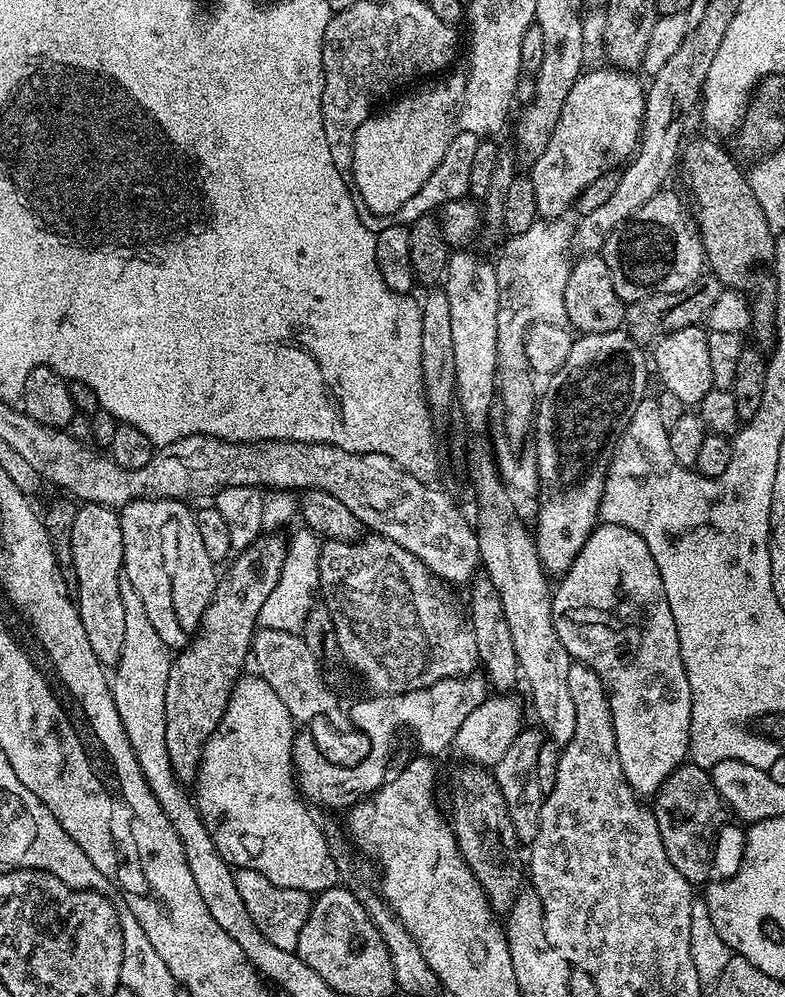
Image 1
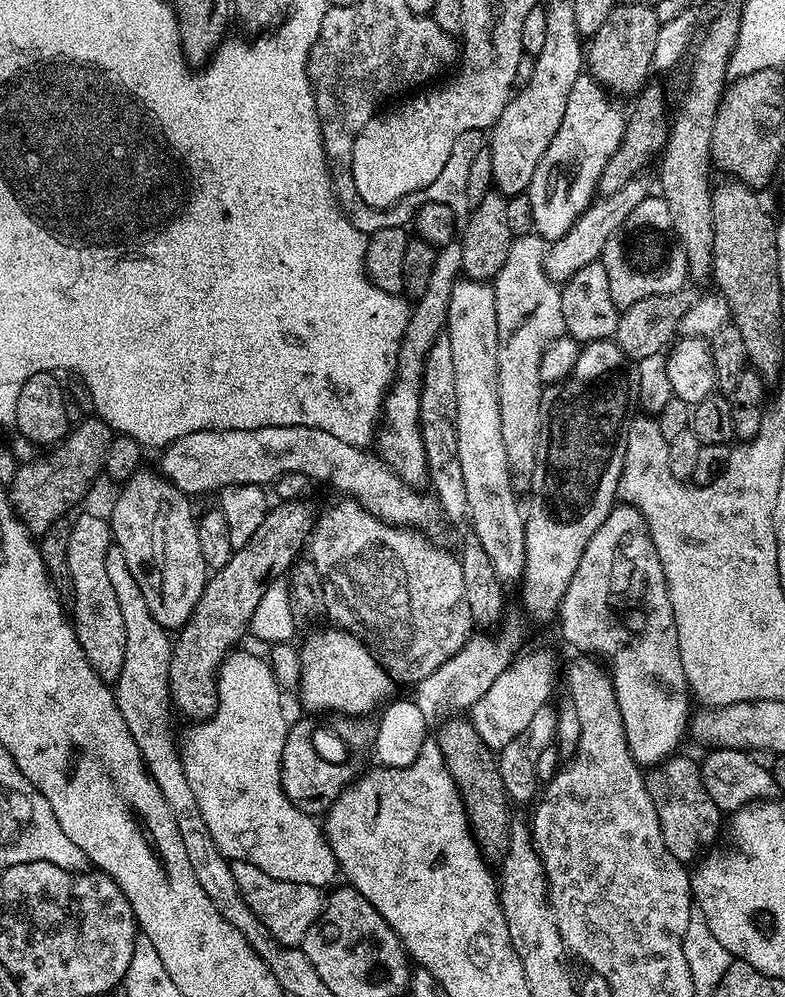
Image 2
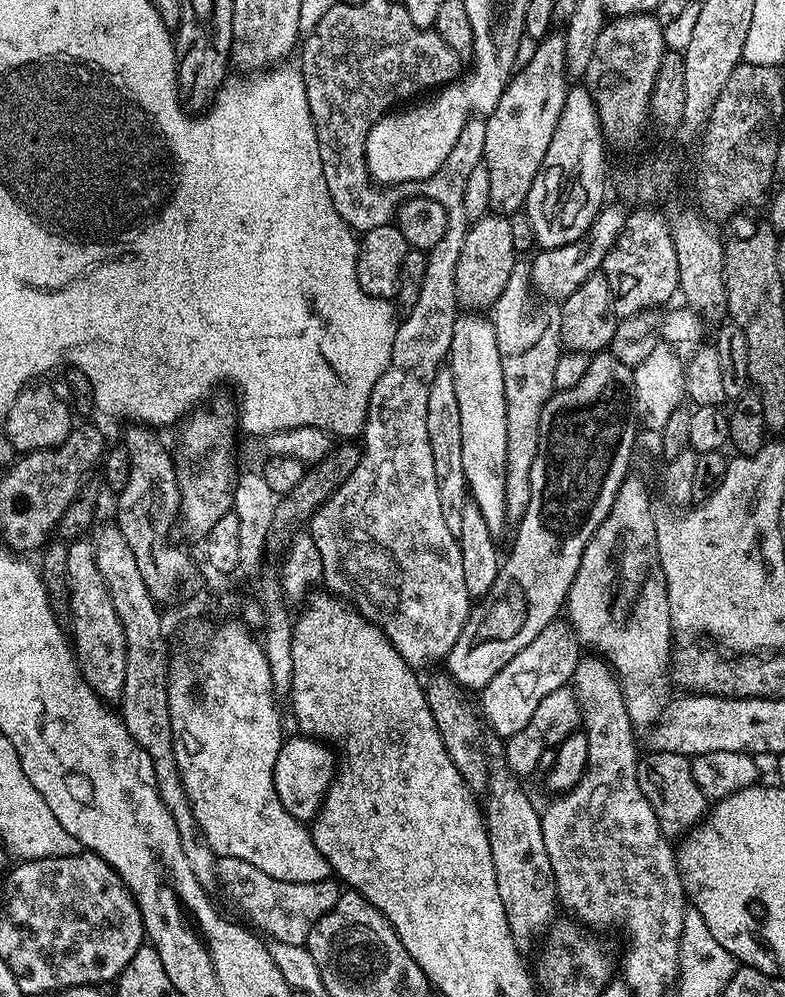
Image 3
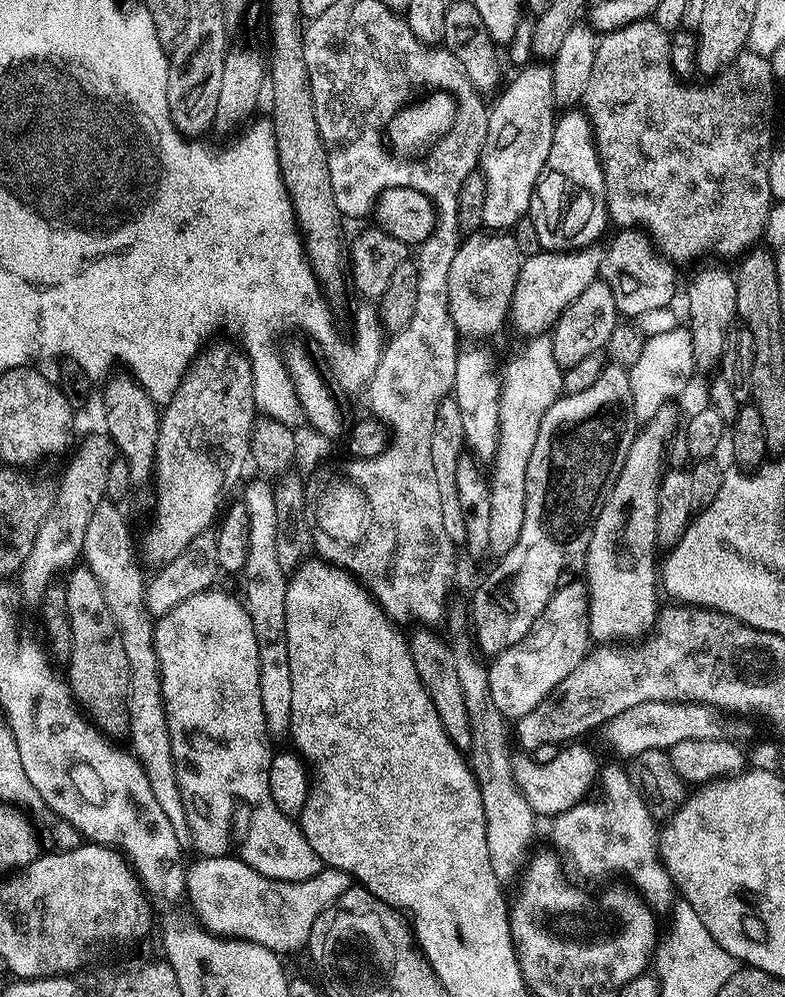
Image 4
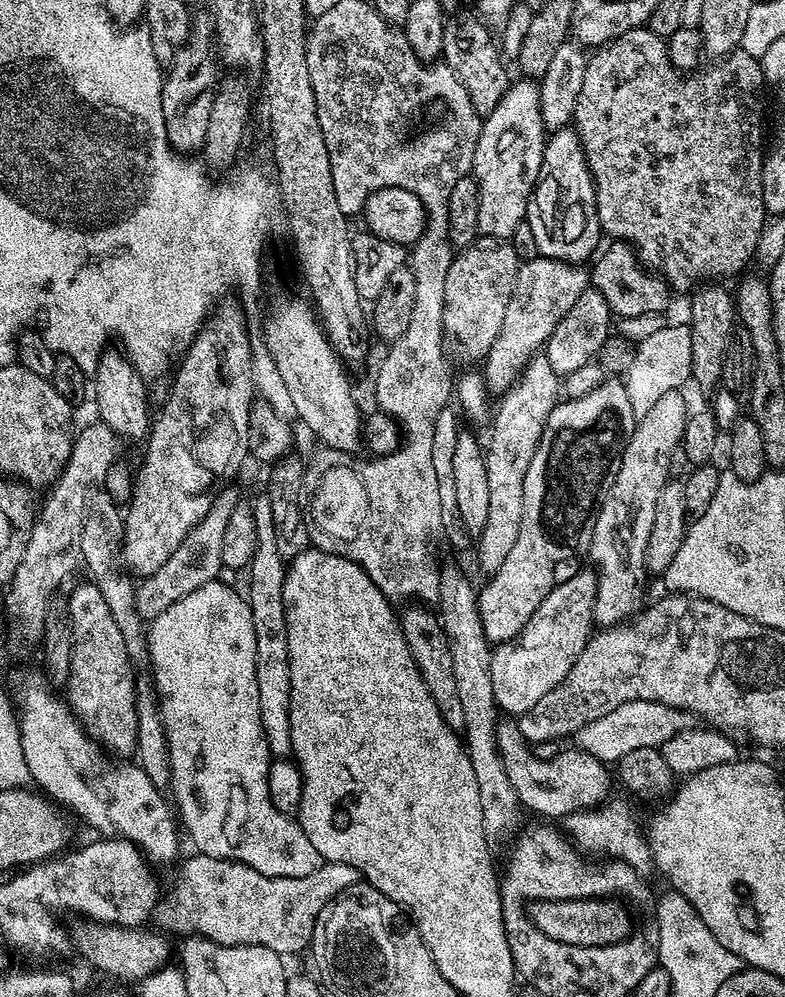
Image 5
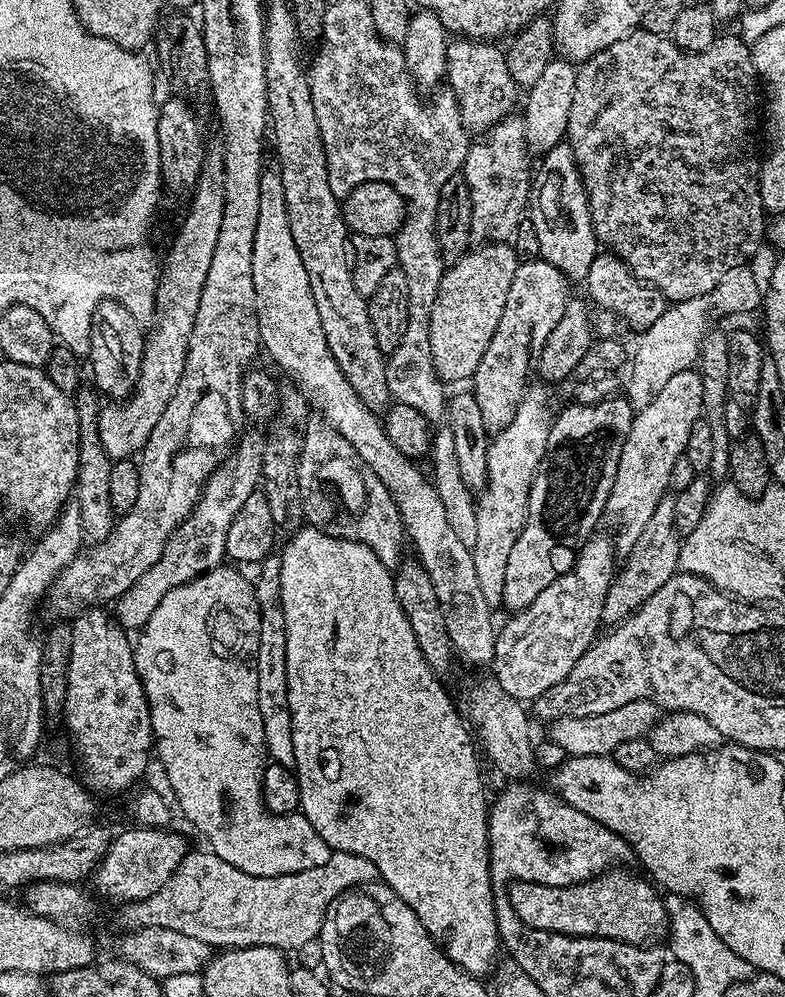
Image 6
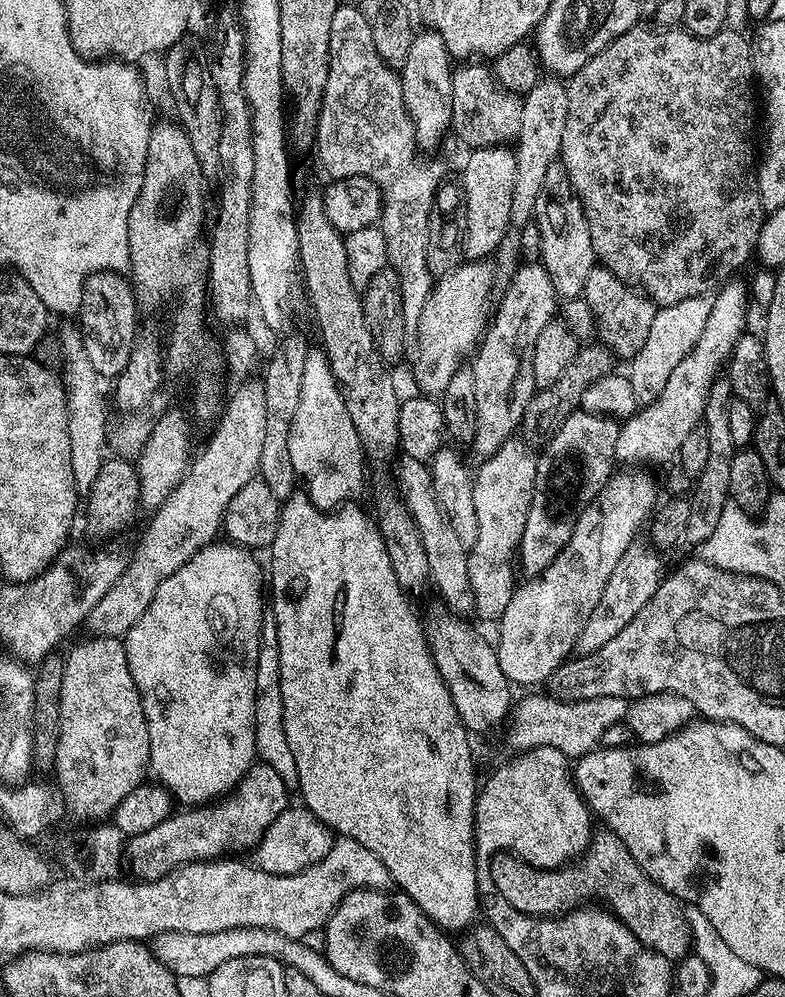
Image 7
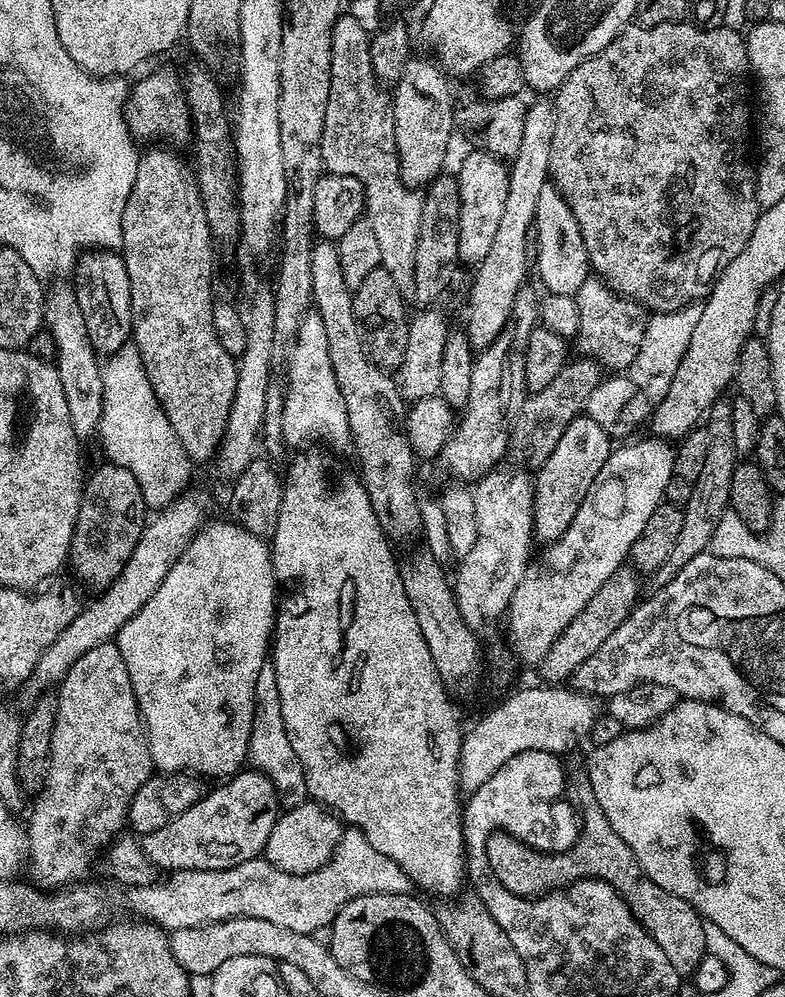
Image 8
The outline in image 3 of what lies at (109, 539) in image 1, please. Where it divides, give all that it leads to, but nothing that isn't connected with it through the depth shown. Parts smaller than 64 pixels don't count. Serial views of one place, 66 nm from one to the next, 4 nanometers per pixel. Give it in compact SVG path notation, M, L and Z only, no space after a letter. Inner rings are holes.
M76 538L68 544L66 567L70 569L72 618L70 640L84 680L105 702L119 701L126 682L126 634L114 610L110 590L98 570L96 546L91 539Z

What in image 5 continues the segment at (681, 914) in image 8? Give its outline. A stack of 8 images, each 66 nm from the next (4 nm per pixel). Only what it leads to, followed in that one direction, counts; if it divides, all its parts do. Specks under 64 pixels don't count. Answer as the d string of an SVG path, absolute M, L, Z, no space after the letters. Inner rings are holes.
M577 898L575 900L534 900L527 905L526 916L531 927L547 938L570 946L606 946L627 940L633 935L632 916L616 898Z

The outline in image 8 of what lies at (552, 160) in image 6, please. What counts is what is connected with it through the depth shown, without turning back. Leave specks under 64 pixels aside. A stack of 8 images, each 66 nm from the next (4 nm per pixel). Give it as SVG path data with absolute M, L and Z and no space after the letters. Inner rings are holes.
M549 186L538 194L536 211L538 258L534 265L540 271L540 280L544 283L543 291L554 295L575 297L576 292L590 275L590 265L586 254L586 242L582 242L582 230L565 202L564 195L555 186Z

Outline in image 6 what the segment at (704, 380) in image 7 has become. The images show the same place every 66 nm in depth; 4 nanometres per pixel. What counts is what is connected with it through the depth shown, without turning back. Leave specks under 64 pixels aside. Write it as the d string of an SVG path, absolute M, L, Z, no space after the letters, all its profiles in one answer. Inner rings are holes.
M687 368L682 370L682 374L674 374L674 378L670 378L670 382L654 397L654 402L650 402L650 406L639 409L633 415L630 434L626 434L626 442L618 458L618 474L614 478L612 493L604 507L607 519L612 519L612 524L616 527L614 548L617 553L627 554L634 550L634 542L638 542L646 522L650 522L654 515L654 506L658 506L661 496L669 491L670 470L674 462L678 462L678 458L683 456L684 447L690 438L690 430L702 419L703 411L702 378L699 371Z

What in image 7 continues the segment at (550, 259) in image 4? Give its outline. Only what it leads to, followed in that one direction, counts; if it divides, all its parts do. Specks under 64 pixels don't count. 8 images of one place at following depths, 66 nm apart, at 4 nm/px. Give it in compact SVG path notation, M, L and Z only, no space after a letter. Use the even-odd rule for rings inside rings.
M521 263L507 280L504 297L500 305L495 305L487 331L470 364L474 374L474 399L478 401L476 437L471 447L476 448L480 458L493 456L507 440L513 439L515 432L512 431L521 427L527 403L537 392L532 365L534 342L538 342L538 334L542 334L547 324L553 323L558 312L554 282L550 282L550 274L543 263Z

